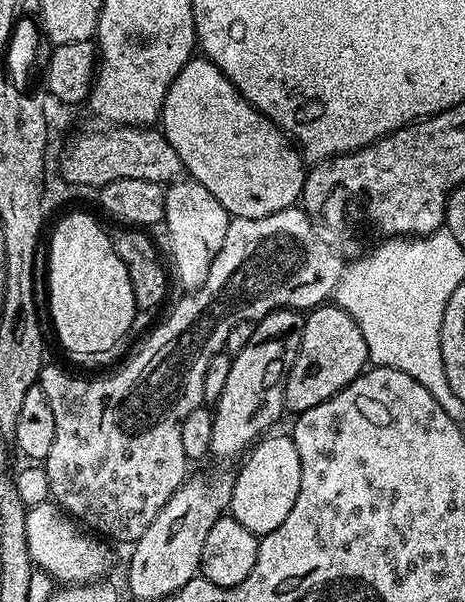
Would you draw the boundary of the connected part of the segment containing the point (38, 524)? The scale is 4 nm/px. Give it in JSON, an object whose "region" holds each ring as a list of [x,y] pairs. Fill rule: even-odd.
{"region":[[[51,500],[28,509],[27,519],[25,520],[25,540],[32,563],[38,569],[40,566],[49,577],[56,578],[59,584],[82,584],[96,581],[102,575],[99,573],[107,566],[107,550],[102,546],[104,543],[94,533],[84,529],[70,514],[63,511]]]}

